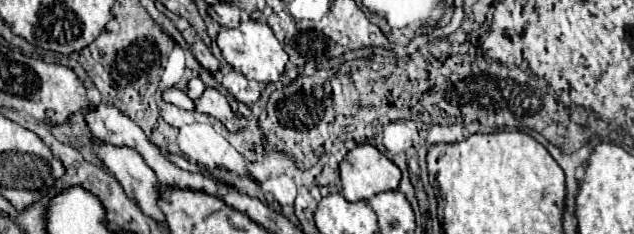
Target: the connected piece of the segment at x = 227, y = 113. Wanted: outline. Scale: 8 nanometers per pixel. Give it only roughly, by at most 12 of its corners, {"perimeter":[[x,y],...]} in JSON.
{"perimeter":[[205,89],[195,99],[195,111],[219,119],[229,131],[233,111],[217,89]]}

